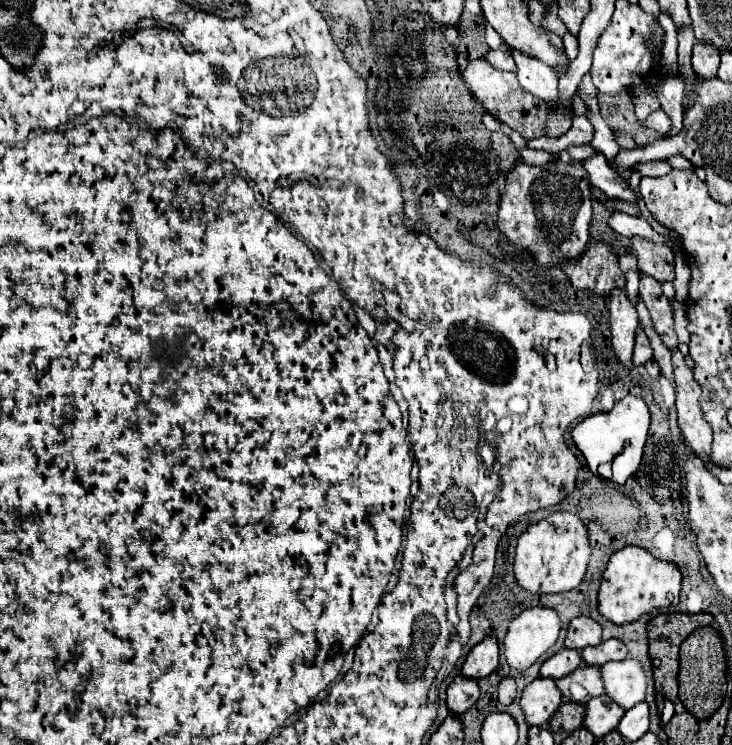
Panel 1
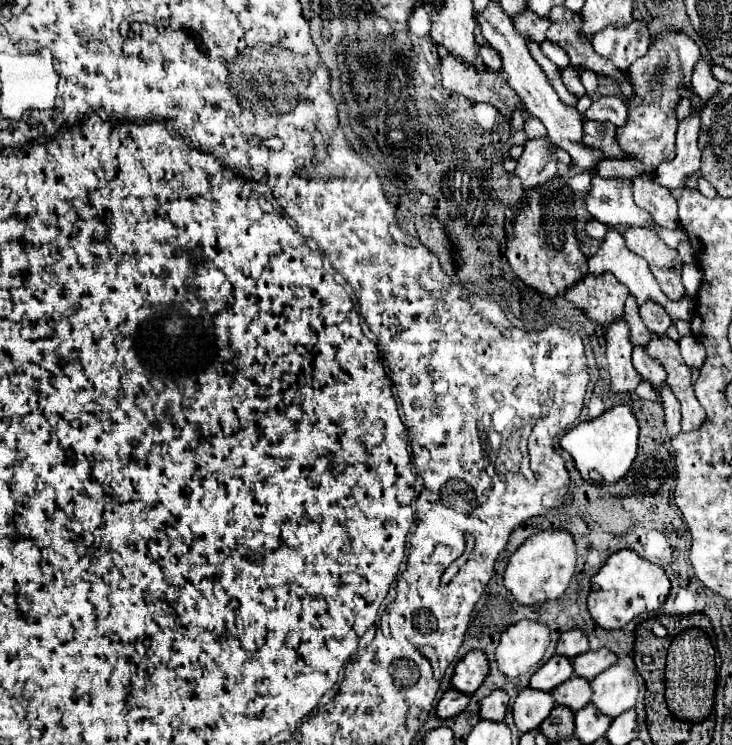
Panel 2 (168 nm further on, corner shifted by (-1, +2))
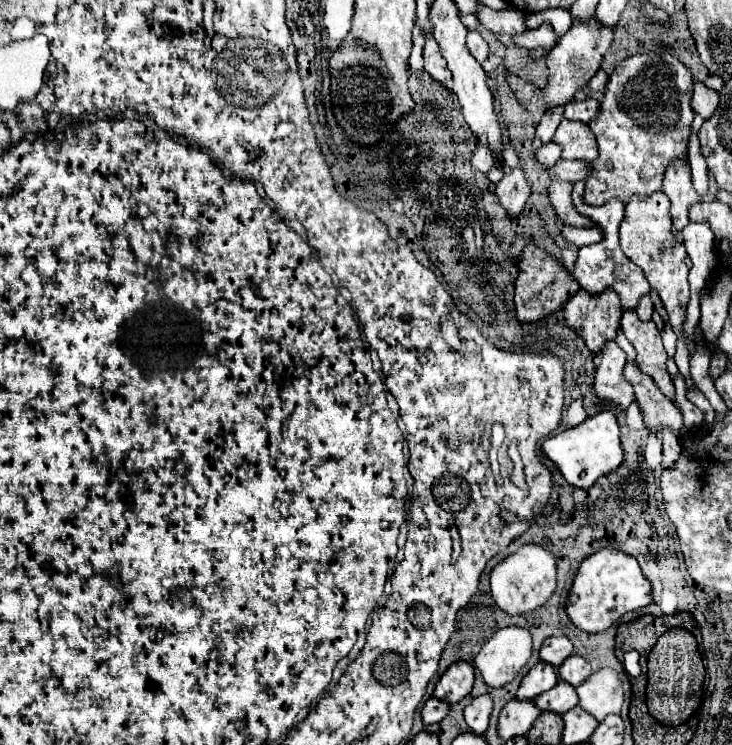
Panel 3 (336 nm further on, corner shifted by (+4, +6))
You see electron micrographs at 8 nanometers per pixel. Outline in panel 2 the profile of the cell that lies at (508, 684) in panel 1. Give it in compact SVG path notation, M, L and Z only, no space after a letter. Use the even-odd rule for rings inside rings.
M495 690L487 698L481 700L481 718L485 720L503 720L507 712L509 694L505 690Z

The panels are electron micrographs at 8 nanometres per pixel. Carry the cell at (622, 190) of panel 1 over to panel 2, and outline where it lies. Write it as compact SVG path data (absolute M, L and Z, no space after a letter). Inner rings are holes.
M489 2L489 6L485 8L485 12L479 14L477 20L479 20L481 28L483 28L483 36L487 38L487 42L501 54L501 60L503 60L501 72L509 78L509 84L515 88L515 92L525 100L529 112L545 124L549 140L553 140L553 144L557 144L559 148L567 150L571 154L573 162L581 170L587 170L591 174L593 168L597 168L597 164L601 164L601 160L605 156L601 156L601 152L597 152L597 148L585 148L585 144L581 144L583 118L579 116L579 112L575 110L575 106L567 106L567 104L563 104L559 100L557 92L553 90L553 86L547 80L547 74L531 58L531 54L527 50L527 44L525 44L525 38L519 32L515 32L513 22L503 14L501 6L495 4L495 2Z

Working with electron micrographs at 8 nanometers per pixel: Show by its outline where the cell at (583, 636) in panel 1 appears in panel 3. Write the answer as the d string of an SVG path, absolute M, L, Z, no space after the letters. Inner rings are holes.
M552 636L540 648L540 660L558 668L572 654L572 642L566 636Z

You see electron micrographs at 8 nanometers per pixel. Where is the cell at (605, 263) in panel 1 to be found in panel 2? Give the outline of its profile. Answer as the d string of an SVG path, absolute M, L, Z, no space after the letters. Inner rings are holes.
M609 272L605 276L585 276L581 282L573 284L565 298L579 306L583 312L587 312L593 320L599 324L611 324L619 316L623 316L625 298L629 292L625 292L625 286Z

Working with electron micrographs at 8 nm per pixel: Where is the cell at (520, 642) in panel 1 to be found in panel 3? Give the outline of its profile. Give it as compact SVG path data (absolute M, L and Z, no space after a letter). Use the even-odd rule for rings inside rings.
M524 628L498 630L476 654L474 668L490 688L502 688L516 678L532 652L532 636Z

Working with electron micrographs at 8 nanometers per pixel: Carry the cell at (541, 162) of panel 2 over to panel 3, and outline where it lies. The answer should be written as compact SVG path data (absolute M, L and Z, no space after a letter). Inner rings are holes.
M514 168L510 174L506 174L498 184L494 194L500 200L500 206L508 212L510 220L516 220L516 216L520 216L520 212L524 210L524 204L530 196L530 186L524 178L524 172Z

